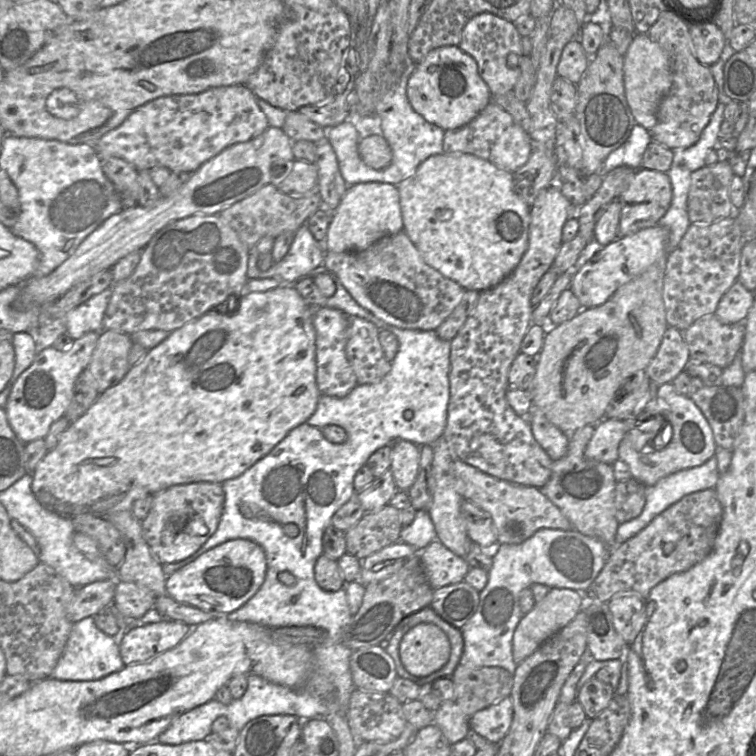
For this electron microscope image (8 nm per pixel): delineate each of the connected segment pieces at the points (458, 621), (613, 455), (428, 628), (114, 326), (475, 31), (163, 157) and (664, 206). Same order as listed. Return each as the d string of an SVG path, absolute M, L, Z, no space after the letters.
M463 580L434 589L430 607L447 623L462 629L478 609L479 593Z
M604 418L595 426L595 432L585 449L589 460L613 465L619 459L619 445L629 431L622 420Z
M421 623L402 638L399 654L404 668L416 677L426 677L440 670L450 658L447 635L432 623Z
M193 215L169 223L142 249L140 261L133 273L109 287L112 293L104 313L103 330L111 329L128 335L142 330L171 332L214 309L229 296L240 296L248 280L250 251L219 215Z
M481 13L464 26L458 47L477 63L478 73L492 95L504 95L514 89L520 74L520 57L523 55L521 36L514 23L491 13Z
M245 85L207 89L198 94L170 95L137 108L94 145L100 157L118 157L138 171L161 166L171 172L193 173L226 147L247 142L268 128L257 97Z
M639 169L627 189L620 194L621 215L618 227L618 237L634 234L643 229L655 226L670 207L672 186L666 172L649 169Z

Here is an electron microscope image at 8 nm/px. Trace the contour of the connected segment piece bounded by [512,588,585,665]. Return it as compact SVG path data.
M551 588L548 594L525 615L517 625L513 641L512 655L514 662L519 665L533 654L546 640L566 627L583 610L585 595L568 588Z

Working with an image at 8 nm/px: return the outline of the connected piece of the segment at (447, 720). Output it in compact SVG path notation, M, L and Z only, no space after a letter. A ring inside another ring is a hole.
M442 703L434 713L433 723L437 725L452 745L467 738L470 729L469 717L455 703Z

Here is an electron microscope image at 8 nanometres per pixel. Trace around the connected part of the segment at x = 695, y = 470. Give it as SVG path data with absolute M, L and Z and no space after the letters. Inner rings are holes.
M714 455L700 466L684 469L679 472L670 474L661 478L656 484L650 487L646 487L646 502L641 514L630 521L619 524L615 537L615 544L620 545L631 537L635 536L657 515L659 515L674 503L678 502L684 496L697 491L714 488L717 484L719 476L720 473L718 470L717 458Z

